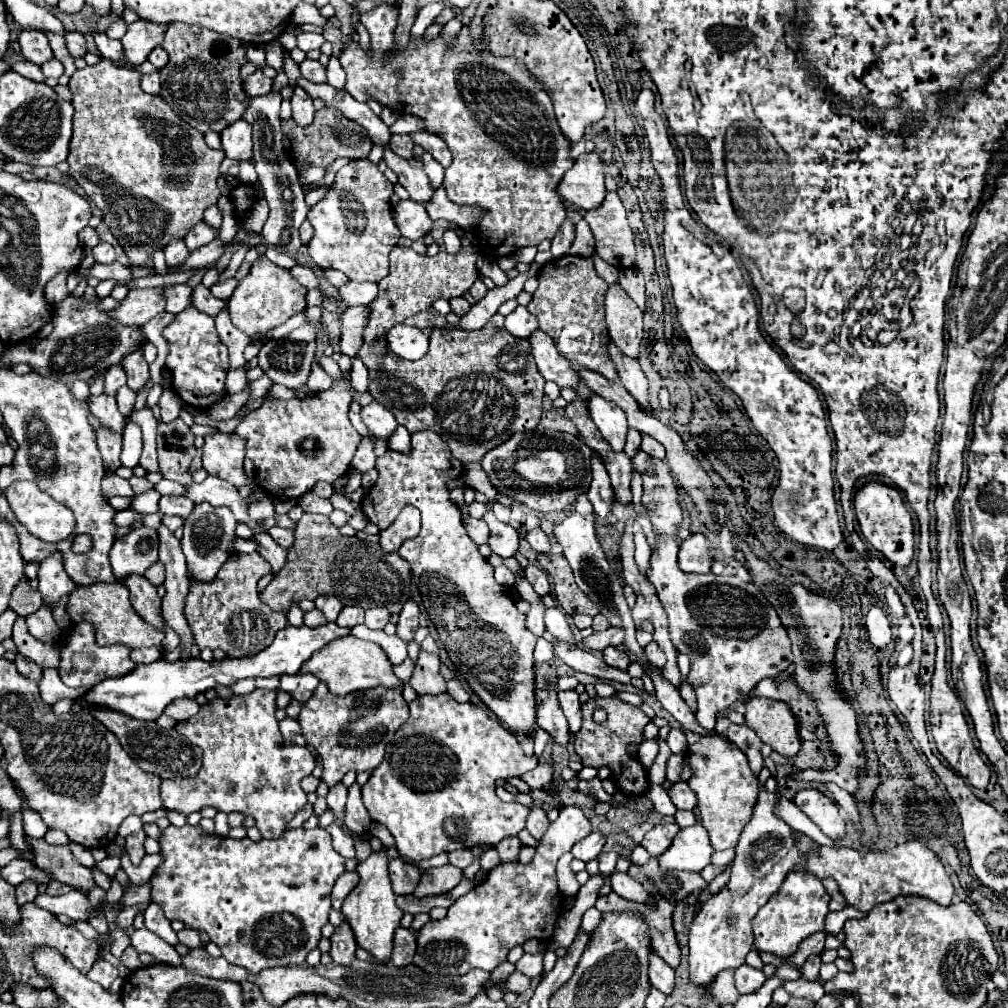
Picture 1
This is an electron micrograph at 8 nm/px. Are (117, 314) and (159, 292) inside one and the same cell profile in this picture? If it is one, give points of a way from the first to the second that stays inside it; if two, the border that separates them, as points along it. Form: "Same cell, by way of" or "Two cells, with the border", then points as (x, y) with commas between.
Same cell, by way of (138, 306)

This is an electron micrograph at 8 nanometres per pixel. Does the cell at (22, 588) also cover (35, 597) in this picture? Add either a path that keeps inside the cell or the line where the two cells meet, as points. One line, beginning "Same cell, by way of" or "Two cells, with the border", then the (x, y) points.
Same cell, by way of (27, 595)

